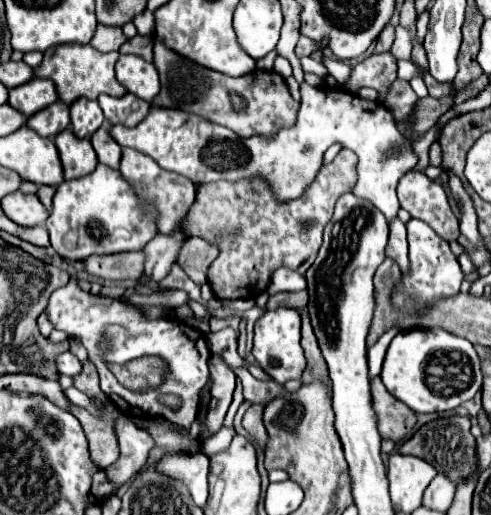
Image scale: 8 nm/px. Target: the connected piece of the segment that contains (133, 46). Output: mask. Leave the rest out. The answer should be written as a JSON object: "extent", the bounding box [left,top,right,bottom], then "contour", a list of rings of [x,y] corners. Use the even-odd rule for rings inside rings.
{"extent":[120,35,154,61],"contour":[[[136,35],[120,47],[120,53],[134,53],[144,57],[146,61],[152,61],[152,45],[154,45],[152,35]]]}

